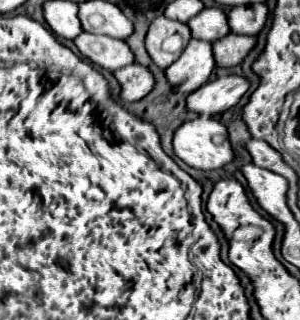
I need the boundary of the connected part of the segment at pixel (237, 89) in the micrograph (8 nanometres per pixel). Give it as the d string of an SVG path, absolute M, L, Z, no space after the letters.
M223 75L207 81L203 87L187 97L187 109L199 115L219 115L239 103L239 99L249 91L249 81L241 75Z

